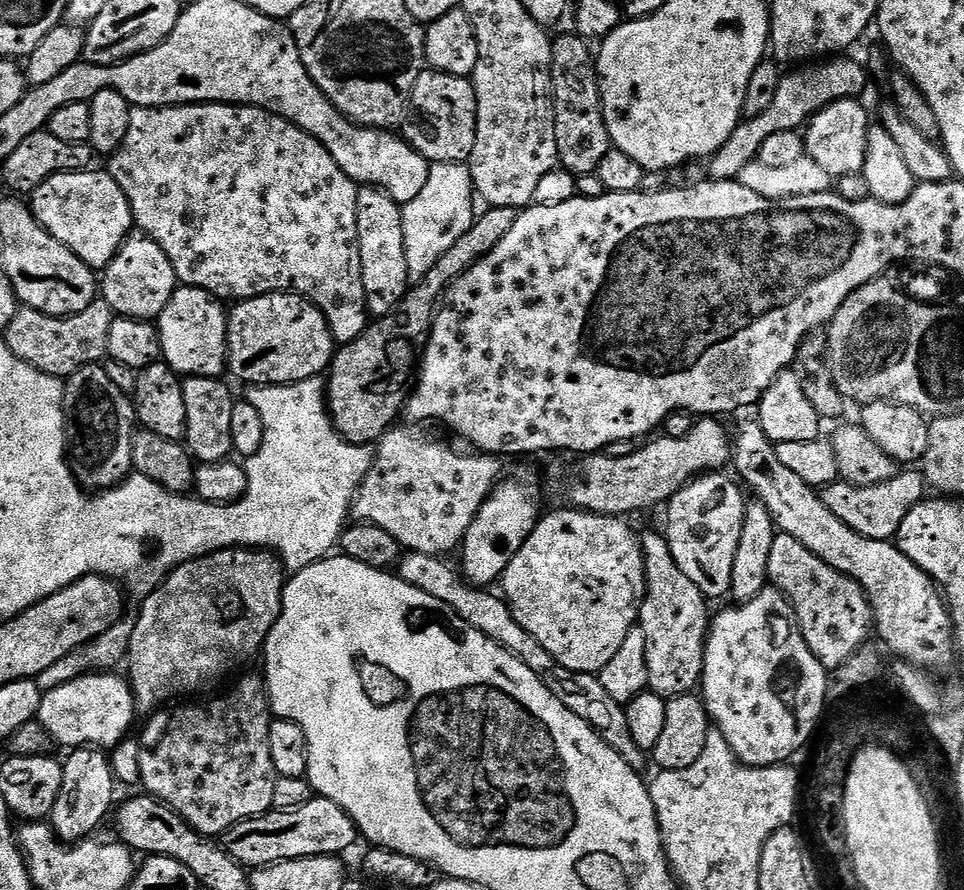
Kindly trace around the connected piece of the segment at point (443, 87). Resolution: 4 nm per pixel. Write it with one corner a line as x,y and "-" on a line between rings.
425,70
414,82
410,115
402,128
403,139
432,164
462,164
474,150
476,137
476,91
471,79
445,72

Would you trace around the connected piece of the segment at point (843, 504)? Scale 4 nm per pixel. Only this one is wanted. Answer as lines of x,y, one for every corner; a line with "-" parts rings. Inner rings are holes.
902,470
890,482
882,482
878,486
854,486
837,482
823,489
822,495
826,506
850,530
862,534
871,540
892,540
896,532
906,522
906,514
914,510
926,496
926,481
919,471

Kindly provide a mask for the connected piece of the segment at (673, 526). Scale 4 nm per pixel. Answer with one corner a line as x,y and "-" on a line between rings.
717,470
684,485
678,494
674,494
666,505
668,511
668,545
670,554
674,554
674,562
678,562
678,570
698,586
705,597
725,596
731,593
730,574
734,574
734,554
738,551
738,538
742,538
742,522
744,521
744,505
746,497
740,493
741,485
731,475
723,476
723,471

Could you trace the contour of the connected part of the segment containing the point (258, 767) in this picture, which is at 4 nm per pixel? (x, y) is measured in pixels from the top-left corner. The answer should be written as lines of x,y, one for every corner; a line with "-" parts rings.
256,676
242,677
225,696
216,696
205,704
188,702
185,708
172,706
167,710
157,710
147,717
148,725
138,735
137,756
143,791
171,808
183,823
201,836
223,837
238,822
273,811
278,775
271,760
269,744
268,690
265,681

